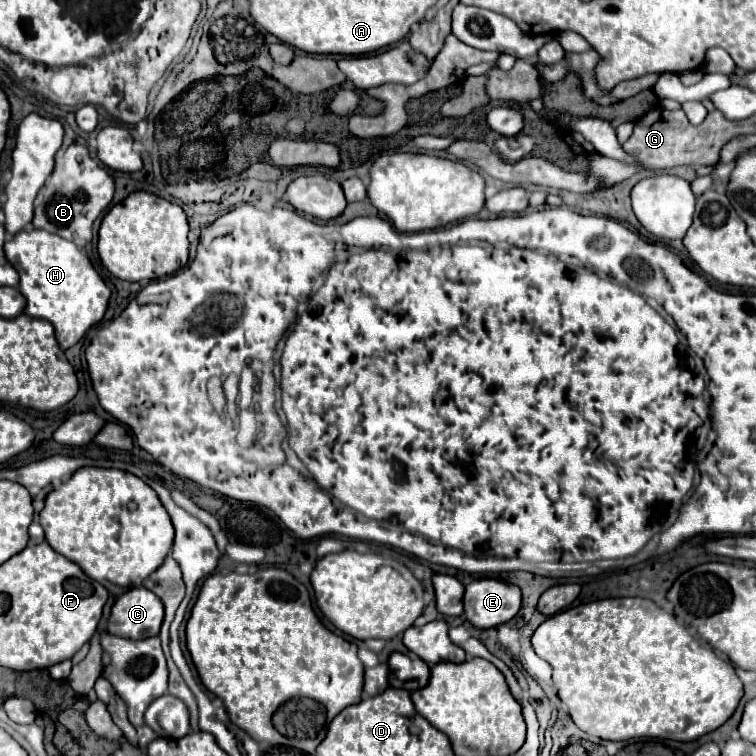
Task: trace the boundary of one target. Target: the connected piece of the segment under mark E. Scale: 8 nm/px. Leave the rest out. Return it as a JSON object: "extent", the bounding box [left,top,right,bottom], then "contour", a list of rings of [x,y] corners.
{"extent":[464,578,520,628],"contour":[[[476,578],[466,586],[464,614],[476,628],[496,628],[520,610],[520,588],[496,578]]]}

